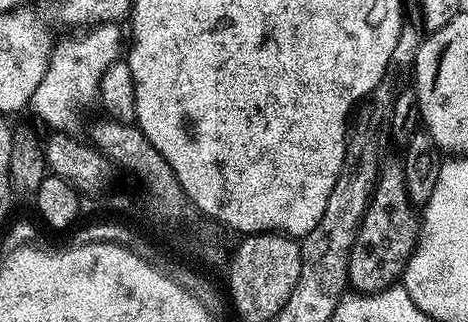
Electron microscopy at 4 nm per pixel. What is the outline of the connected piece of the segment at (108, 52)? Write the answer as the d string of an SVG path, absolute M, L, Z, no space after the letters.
M103 21L101 24L87 28L79 37L66 37L50 50L50 65L46 69L40 87L36 87L34 101L38 113L54 131L62 131L74 117L74 108L81 101L94 101L99 96L101 76L114 61L124 53L124 29L121 24Z

